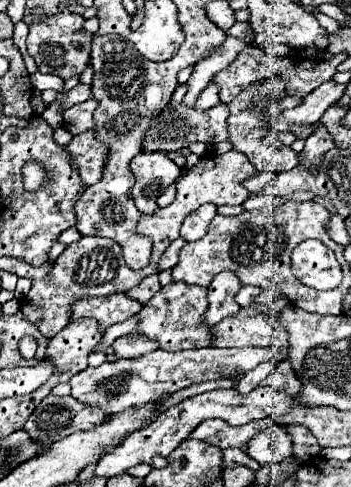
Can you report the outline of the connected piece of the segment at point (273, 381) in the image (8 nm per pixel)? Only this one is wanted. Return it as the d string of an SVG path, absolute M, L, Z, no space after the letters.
M285 360L285 362L279 362L279 364L277 364L277 370L273 370L273 372L261 382L261 386L271 386L271 388L277 388L277 390L285 390L289 396L295 396L297 390L301 388L301 382L299 382L297 376L293 374L291 362Z

